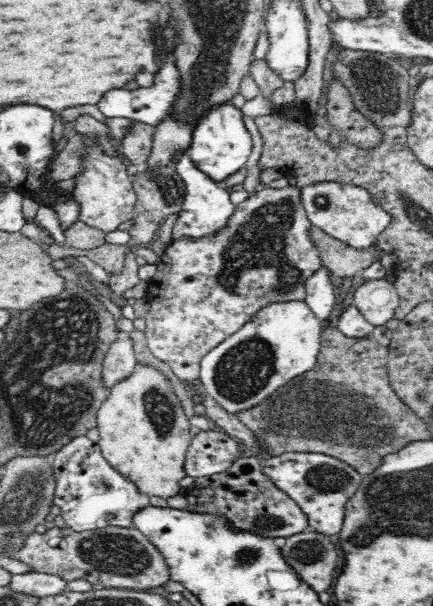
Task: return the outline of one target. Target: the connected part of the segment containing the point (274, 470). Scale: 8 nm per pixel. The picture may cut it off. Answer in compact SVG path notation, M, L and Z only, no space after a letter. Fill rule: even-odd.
M286 452L261 459L259 465L261 473L305 513L308 530L327 537L341 531L345 505L361 484L361 474L357 470L337 458L317 452Z

